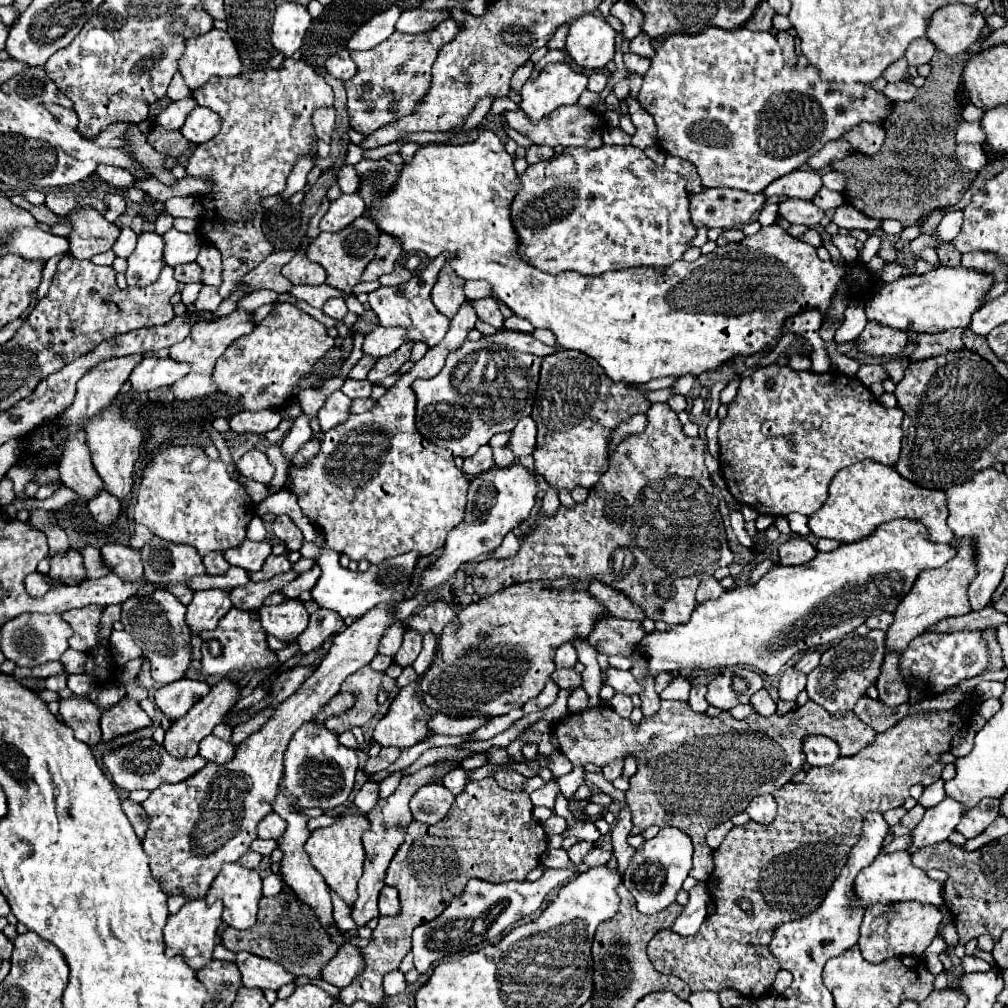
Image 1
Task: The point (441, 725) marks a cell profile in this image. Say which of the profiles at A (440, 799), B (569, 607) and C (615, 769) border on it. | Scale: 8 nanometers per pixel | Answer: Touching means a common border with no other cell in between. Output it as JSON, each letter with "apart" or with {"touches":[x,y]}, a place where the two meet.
{"A":"apart","B":{"touches":[463,716]},"C":"apart"}

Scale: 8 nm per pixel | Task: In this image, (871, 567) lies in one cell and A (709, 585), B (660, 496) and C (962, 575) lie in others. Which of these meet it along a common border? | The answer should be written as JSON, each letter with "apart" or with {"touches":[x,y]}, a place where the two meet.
{"A":{"touches":[711,598]},"B":{"touches":[688,620]},"C":{"touches":[924,570]}}

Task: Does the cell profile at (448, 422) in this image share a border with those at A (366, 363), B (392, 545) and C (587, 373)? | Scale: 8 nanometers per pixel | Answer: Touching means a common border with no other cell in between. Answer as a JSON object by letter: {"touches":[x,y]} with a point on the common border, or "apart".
{"A":"apart","B":{"touches":[416,402]},"C":{"touches":[537,386]}}

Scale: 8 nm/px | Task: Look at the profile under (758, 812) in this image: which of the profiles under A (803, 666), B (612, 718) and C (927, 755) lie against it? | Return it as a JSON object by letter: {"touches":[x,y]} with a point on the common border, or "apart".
{"A":"apart","B":{"touches":[755,797]},"C":{"touches":[775,815]}}

